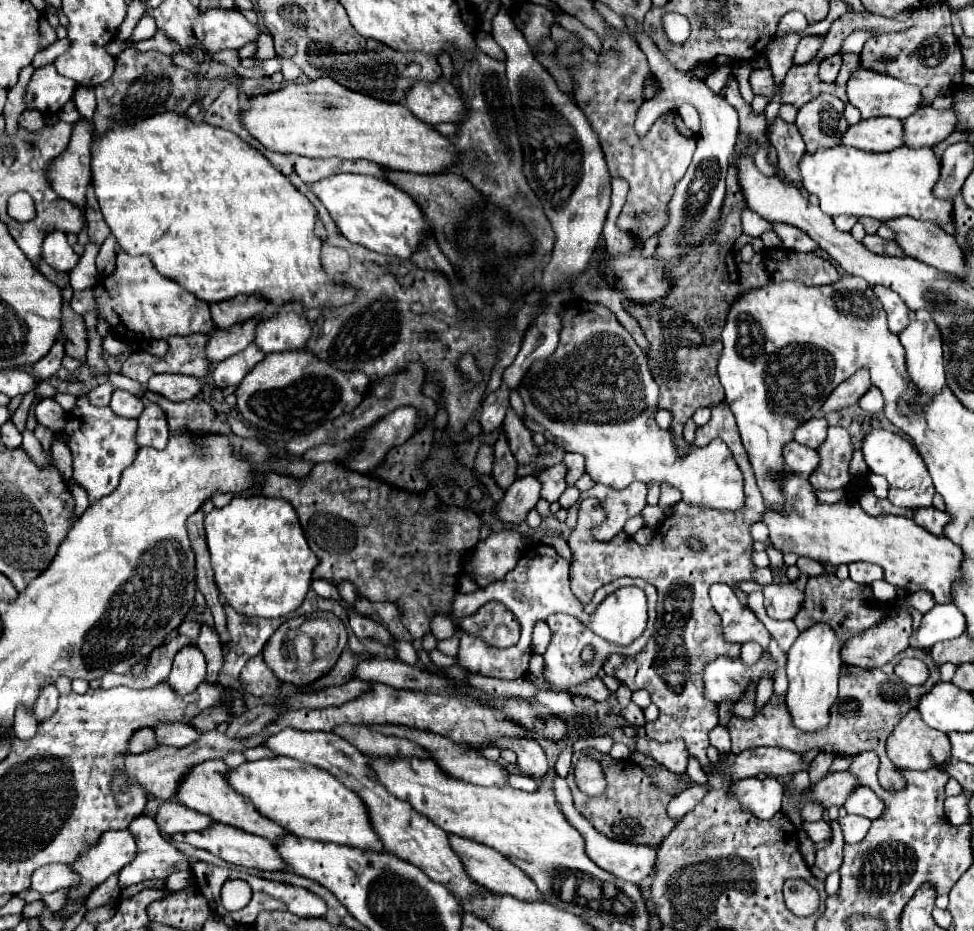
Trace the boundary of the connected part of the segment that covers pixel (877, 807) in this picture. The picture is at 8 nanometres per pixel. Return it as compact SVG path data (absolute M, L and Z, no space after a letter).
M866 786L858 788L858 792L854 792L854 796L850 796L850 800L846 800L844 808L848 814L866 816L870 820L878 820L884 814L884 802Z

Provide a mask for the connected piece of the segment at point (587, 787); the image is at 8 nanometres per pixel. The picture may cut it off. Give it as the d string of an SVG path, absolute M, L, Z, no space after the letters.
M582 756L578 764L574 766L574 780L578 788L586 796L602 796L606 790L606 780L604 780L604 770L600 762L592 756Z

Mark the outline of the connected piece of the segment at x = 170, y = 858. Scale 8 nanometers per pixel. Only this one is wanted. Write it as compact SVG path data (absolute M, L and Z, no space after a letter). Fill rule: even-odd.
M142 814L136 820L132 820L128 830L132 830L136 840L138 840L138 856L126 868L120 870L120 876L118 876L120 888L128 888L128 886L138 884L138 882L148 880L148 878L166 878L178 870L190 870L190 860L174 844L170 844L168 840L162 838L162 834L160 834L160 830L154 824L154 818L150 814Z

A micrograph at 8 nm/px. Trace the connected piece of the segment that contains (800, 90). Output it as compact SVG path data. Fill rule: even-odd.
M814 58L808 64L792 66L788 70L786 78L780 82L780 102L782 104L792 104L796 110L800 110L800 106L804 106L806 102L814 100L816 96L820 96L824 92L839 97L842 102L848 102L844 87L820 82L819 64L820 60ZM820 86L824 86L824 88L820 90Z

